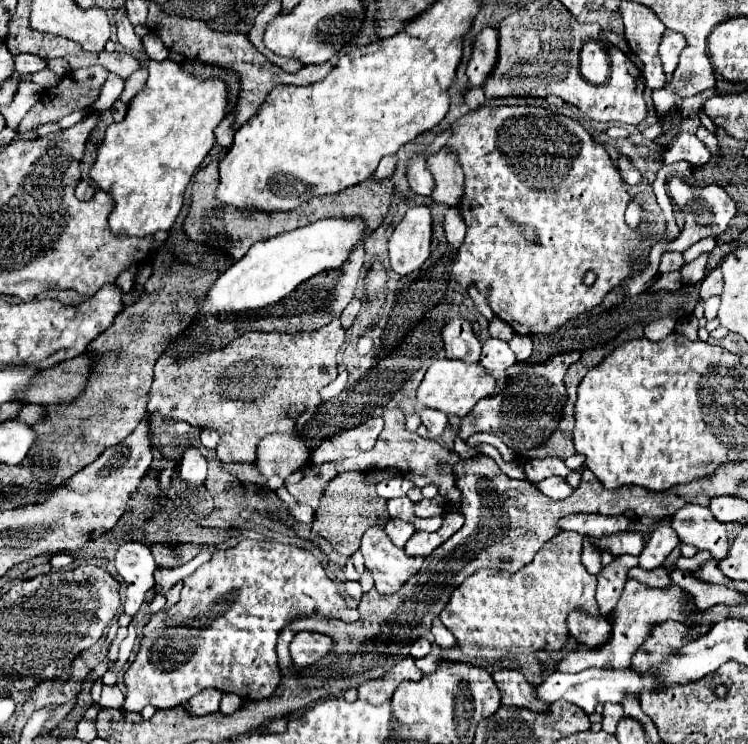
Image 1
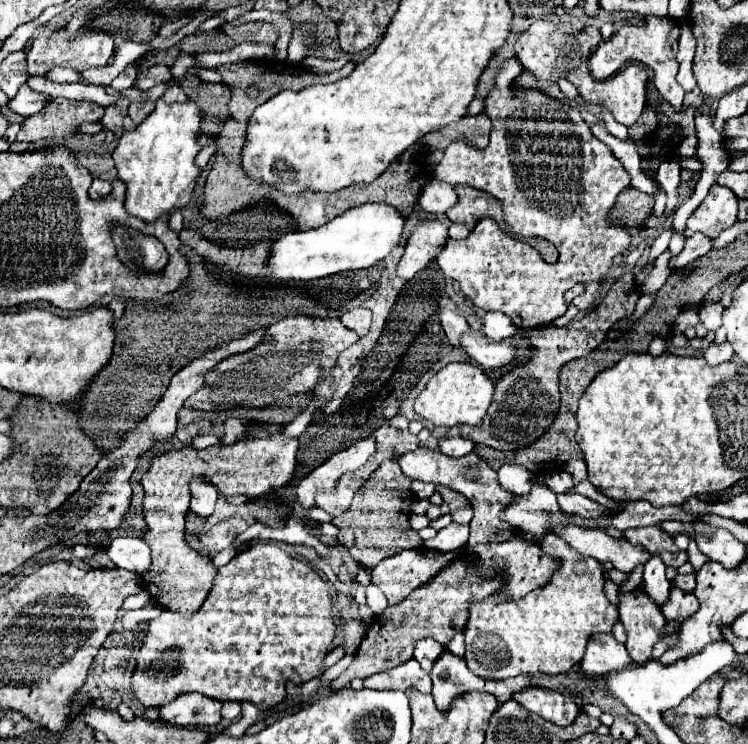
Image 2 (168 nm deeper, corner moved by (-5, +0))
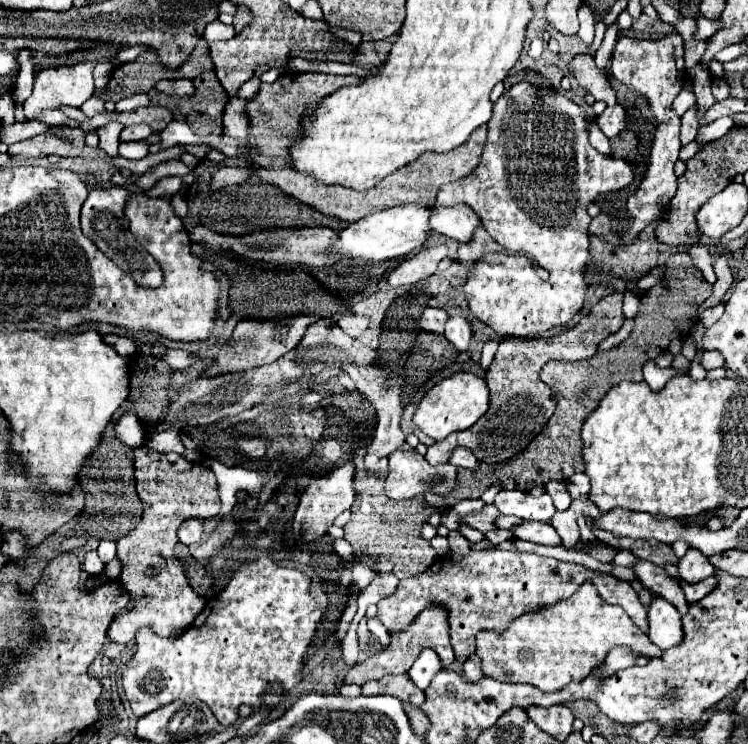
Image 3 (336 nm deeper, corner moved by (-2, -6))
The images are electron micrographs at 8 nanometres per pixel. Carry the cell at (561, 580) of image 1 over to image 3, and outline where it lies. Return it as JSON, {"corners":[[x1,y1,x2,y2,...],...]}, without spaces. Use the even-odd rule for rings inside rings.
{"corners":[[589,581,567,601,559,601,537,613,521,615,503,635,497,635,495,631,481,631,477,635,477,655,483,661,485,677,509,683,529,683,545,693,561,691,571,681,583,681,591,671,605,663,605,657,613,647,627,647,647,659,663,655,663,651,631,623,621,607,603,603,595,585]]}

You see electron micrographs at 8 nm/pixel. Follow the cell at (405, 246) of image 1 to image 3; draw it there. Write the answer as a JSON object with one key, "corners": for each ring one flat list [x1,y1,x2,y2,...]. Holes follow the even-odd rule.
{"corners":[[435,245,419,251,415,257,399,263,387,277,389,287,397,289,401,285,413,285,423,279,429,279,435,271,441,259,447,257,447,247,445,245]]}

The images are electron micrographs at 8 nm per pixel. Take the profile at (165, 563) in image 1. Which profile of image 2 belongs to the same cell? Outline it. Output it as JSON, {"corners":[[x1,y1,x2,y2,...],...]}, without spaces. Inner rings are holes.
{"corners":[[284,431,266,439,246,439,230,447,206,447,206,449,180,449,154,457,150,469,142,477,144,487,144,517,148,533,144,541,152,549,152,567,146,577,146,589,152,599,164,609,190,615,198,611,212,587,216,567,210,555,202,555,186,543,186,513,190,503,188,481,192,477,206,477,224,497,236,505,246,503,266,491,288,485,298,465,298,437,286,437]]}

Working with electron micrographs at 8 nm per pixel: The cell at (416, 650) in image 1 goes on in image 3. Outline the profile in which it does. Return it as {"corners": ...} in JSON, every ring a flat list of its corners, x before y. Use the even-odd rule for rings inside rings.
{"corners":[[423,649,419,659,413,663,413,667,409,669,409,679,419,687,419,689,427,689,431,679,435,677,435,673,441,669,439,657,435,655,435,651,431,649]]}

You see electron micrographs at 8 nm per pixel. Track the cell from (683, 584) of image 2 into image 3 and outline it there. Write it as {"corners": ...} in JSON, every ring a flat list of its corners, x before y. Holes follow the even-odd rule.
{"corners":[[711,575,709,579,705,579,701,583,681,583,681,589,685,591,685,597,687,597,689,603,697,603,705,595,709,595,715,587,717,587,717,577,715,575]]}

